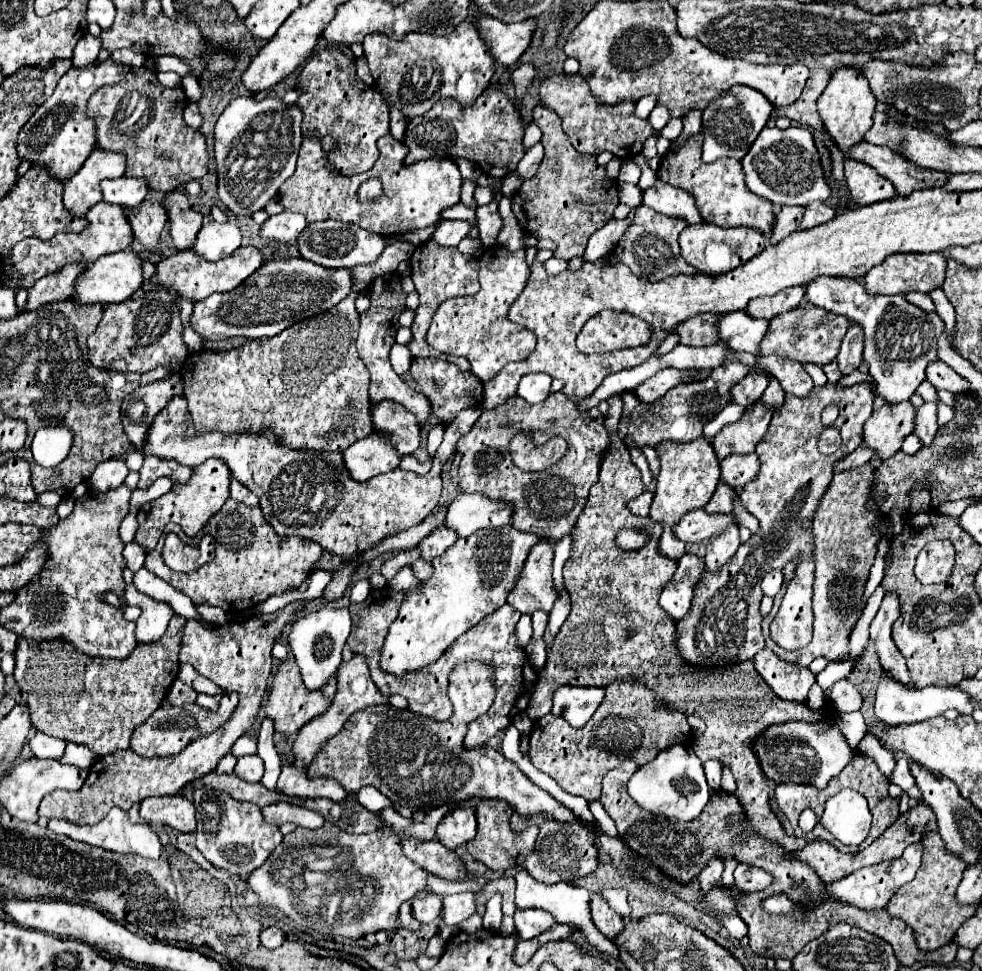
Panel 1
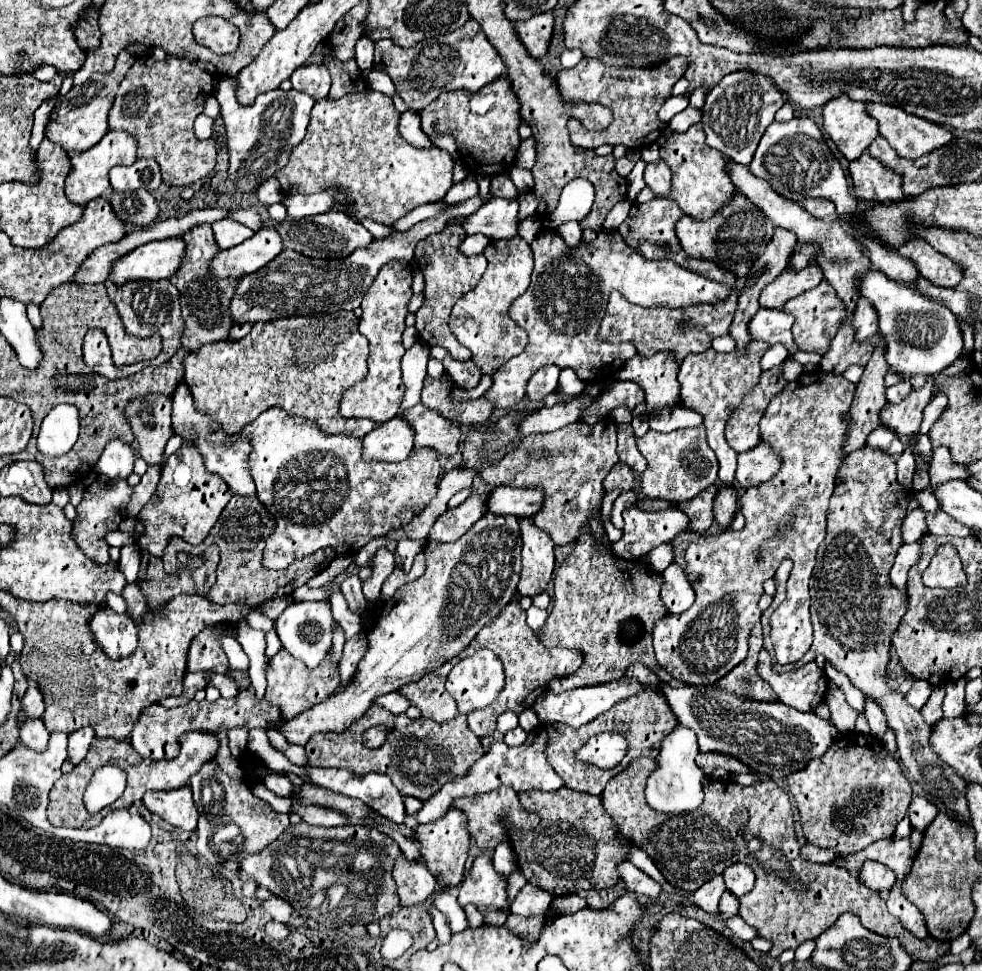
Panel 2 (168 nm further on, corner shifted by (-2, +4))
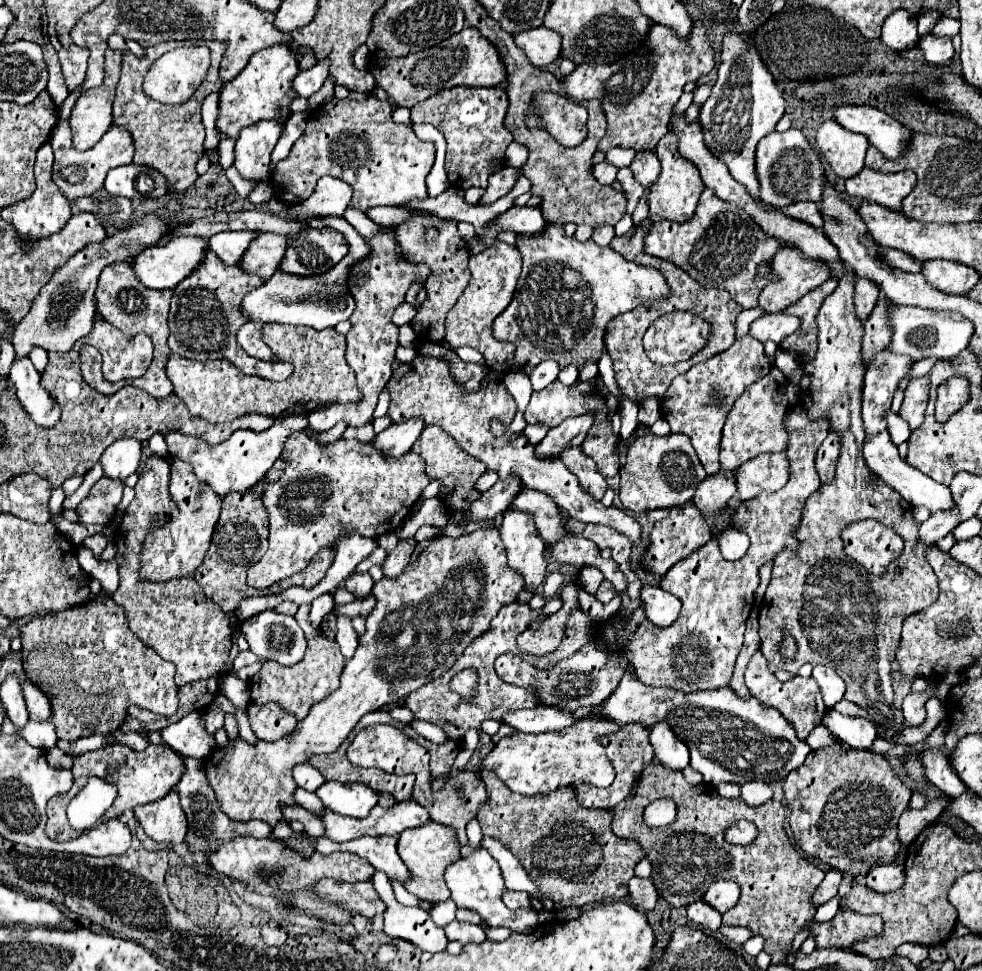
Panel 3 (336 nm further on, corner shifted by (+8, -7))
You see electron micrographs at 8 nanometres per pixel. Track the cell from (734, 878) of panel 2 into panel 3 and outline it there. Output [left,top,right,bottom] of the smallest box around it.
[703,880,739,914]

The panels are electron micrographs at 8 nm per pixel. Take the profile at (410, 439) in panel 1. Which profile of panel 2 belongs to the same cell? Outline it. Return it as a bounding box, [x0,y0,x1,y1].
[399,407,463,455]

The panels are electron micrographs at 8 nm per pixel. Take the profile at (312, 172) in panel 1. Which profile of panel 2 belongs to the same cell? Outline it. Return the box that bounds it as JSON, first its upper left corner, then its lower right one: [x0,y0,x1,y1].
[277,93,455,225]

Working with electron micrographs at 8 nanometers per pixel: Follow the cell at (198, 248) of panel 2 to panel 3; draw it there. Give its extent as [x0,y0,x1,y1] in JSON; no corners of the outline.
[169,250,293,382]

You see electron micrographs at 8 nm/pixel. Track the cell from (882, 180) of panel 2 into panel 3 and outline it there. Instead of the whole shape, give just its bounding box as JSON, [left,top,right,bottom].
[845,168,917,210]

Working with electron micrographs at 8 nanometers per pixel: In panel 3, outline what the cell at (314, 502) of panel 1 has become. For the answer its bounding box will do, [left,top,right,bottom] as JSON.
[247,430,429,588]

